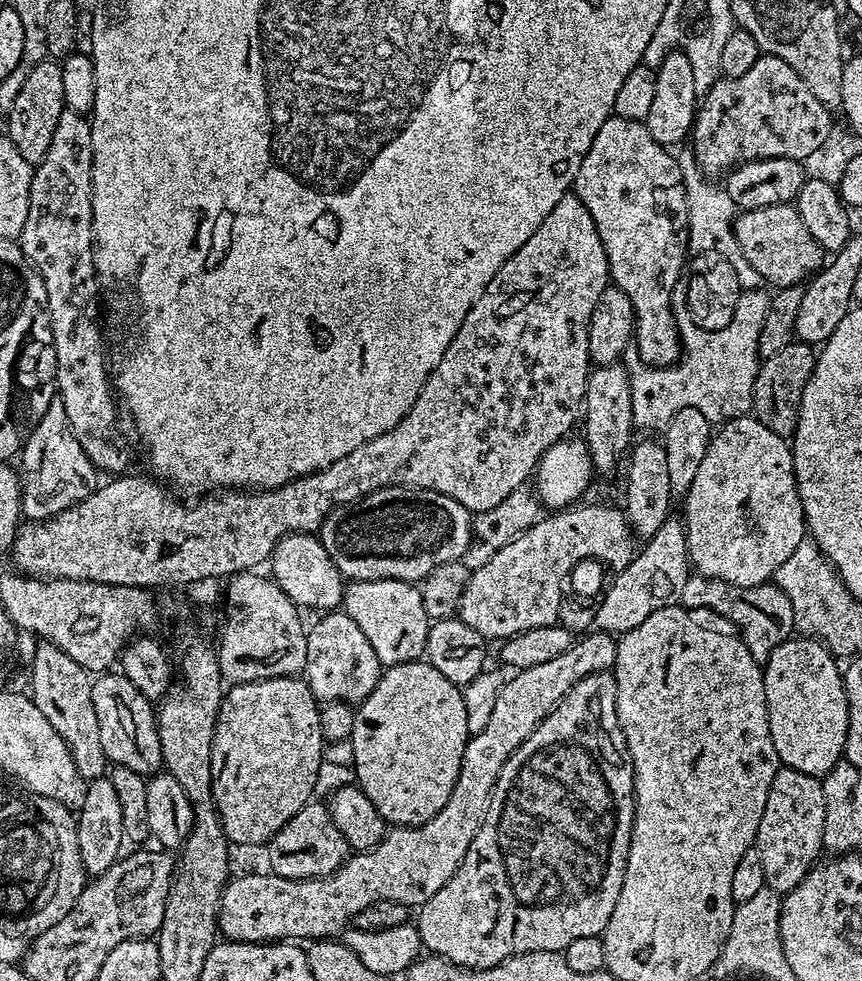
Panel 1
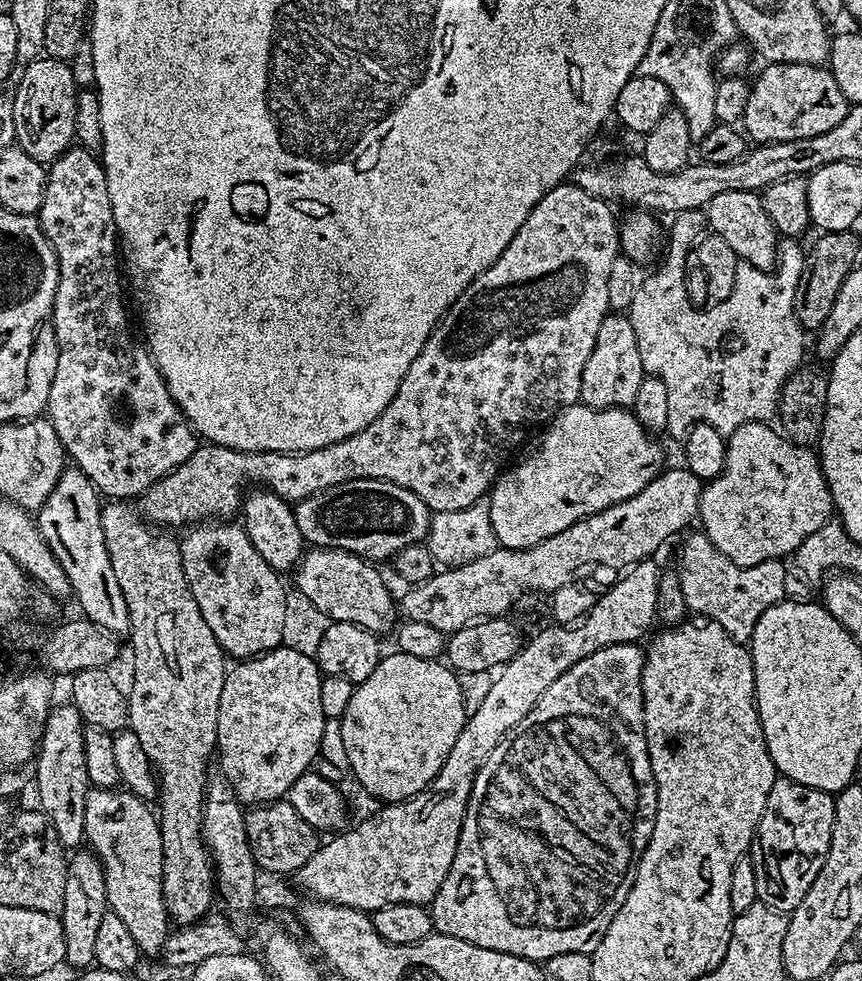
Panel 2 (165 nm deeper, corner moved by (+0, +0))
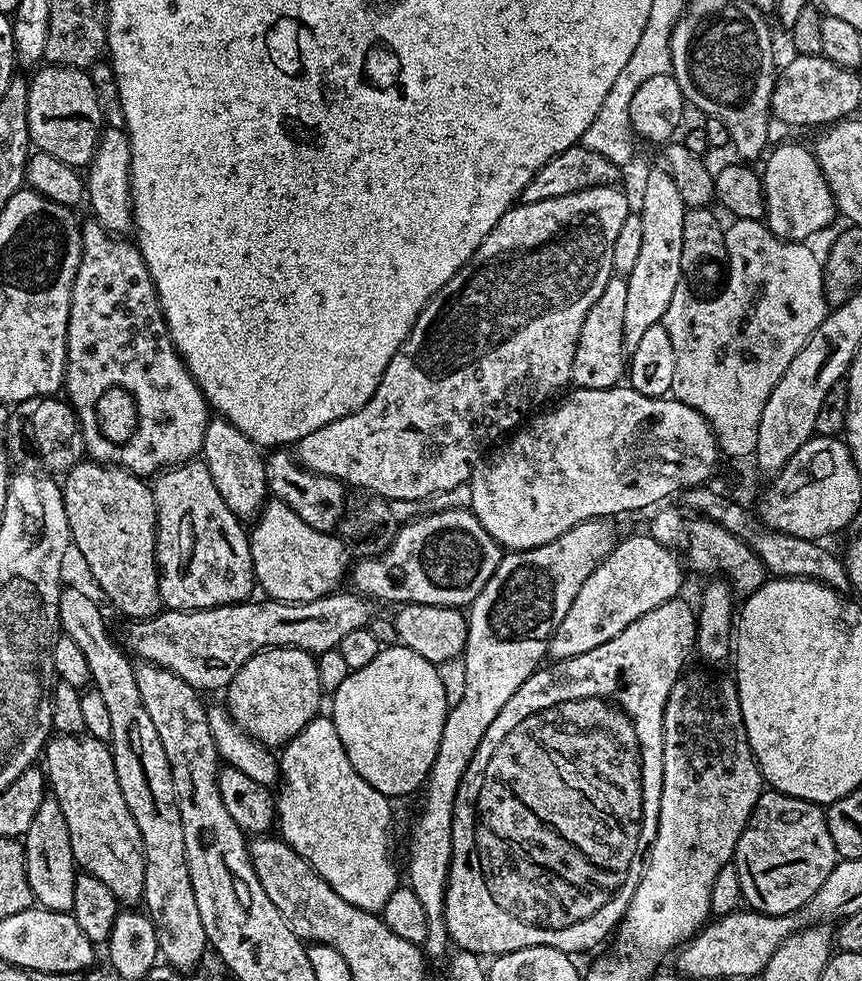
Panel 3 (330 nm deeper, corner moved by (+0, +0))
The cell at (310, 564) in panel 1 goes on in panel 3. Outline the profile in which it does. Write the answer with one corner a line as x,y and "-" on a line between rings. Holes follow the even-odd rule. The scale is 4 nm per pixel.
223,418
209,419
202,459
210,470
210,478
214,478
214,486
218,486
218,494
222,494
222,502
226,502
234,515
241,518
259,516
260,509
270,496
264,469
265,457
262,452
260,456
260,452
257,444
246,438
246,434
238,430
238,426

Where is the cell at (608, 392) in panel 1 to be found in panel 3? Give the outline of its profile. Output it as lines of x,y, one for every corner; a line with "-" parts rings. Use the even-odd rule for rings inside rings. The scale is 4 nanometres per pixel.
613,274
606,282
598,302
590,306
582,322
582,334
578,334
578,346
574,350
574,366
571,383
586,390
606,390
617,387
626,376
626,349
624,347
624,327
626,319
627,279

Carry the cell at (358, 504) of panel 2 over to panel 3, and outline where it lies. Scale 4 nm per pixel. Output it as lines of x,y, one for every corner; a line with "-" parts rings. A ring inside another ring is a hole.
272,450
267,453
264,461
266,470
266,482
269,493
275,499
286,502
306,526
314,526
319,532
332,532
345,519
344,491
345,485
341,481
323,476
317,472
311,472
309,468
300,465
300,461
288,450

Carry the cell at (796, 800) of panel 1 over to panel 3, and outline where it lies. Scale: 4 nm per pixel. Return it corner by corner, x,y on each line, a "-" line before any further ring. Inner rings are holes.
775,790
761,791
758,802
748,819
748,825
738,838
734,863
738,882
742,882
743,903
749,909
765,912
768,916
785,916
797,912
830,878
830,870
838,863
834,838
830,838
825,809
809,800
794,798

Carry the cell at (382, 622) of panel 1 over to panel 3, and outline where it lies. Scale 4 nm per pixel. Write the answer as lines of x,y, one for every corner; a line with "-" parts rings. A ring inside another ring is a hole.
275,498
269,499
264,507
260,509
260,515
255,517
253,528
250,528
248,545
252,555
252,575
255,583
265,593
270,600
285,600
286,602
306,602
307,600
317,600
323,596
329,596
331,592
337,591
340,584
345,583
350,572
350,560
348,564
348,548
339,535
332,532
319,532
314,530
314,526
306,526
286,502

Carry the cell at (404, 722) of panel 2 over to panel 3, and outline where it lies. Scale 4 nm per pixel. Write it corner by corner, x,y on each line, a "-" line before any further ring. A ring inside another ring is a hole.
384,646
374,662
351,669
346,682
342,682
342,686
331,693
330,700
330,719
338,730
338,738
342,738
346,758
350,758
350,766
354,766
354,770
358,770
358,774
362,774
362,778
374,786
374,790
383,796
397,798
408,796
411,792
419,793
425,787
442,742
442,728
446,726
450,707
446,702
446,690
442,690
442,678
437,665
422,658
422,654
414,654
414,650
409,648

